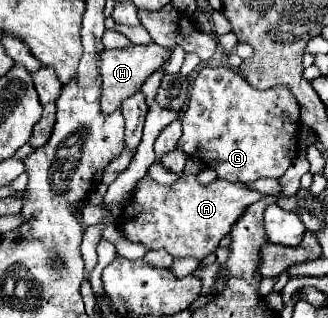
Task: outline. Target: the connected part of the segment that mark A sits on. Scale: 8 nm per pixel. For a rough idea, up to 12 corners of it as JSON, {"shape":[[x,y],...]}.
{"shape":[[140,179],[116,225],[146,251],[202,261],[264,195]]}

